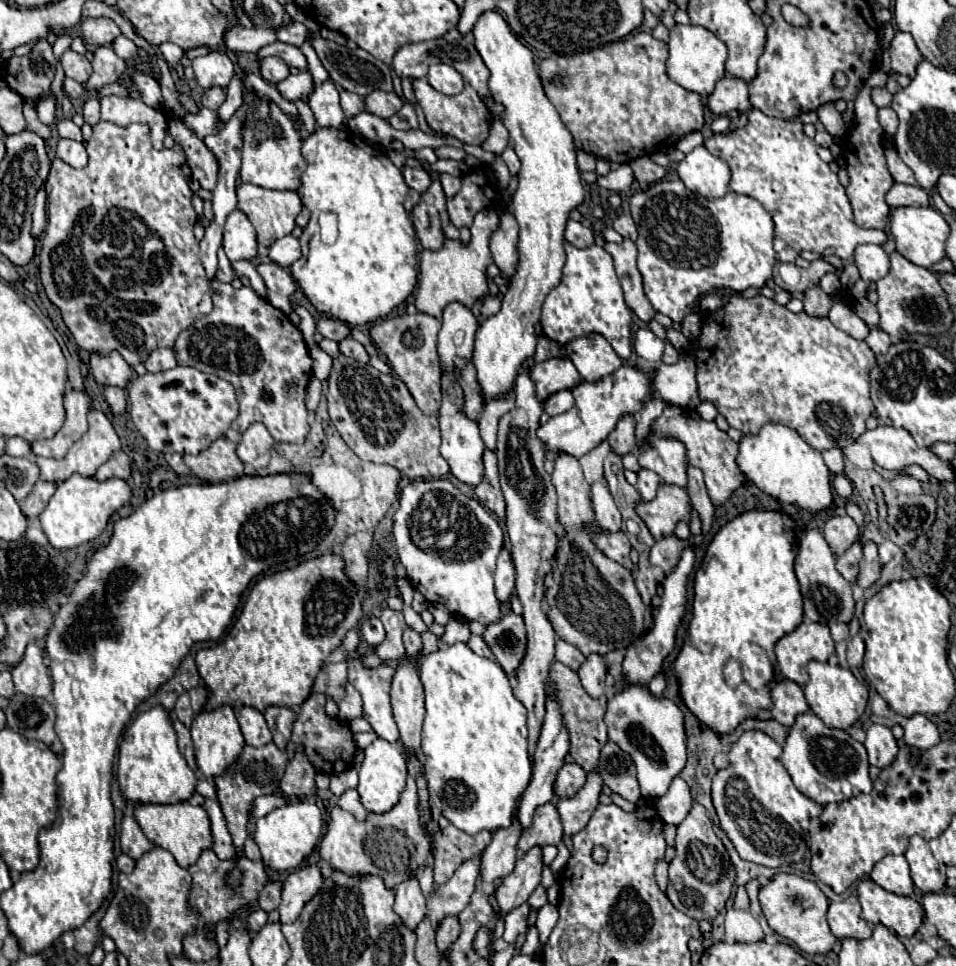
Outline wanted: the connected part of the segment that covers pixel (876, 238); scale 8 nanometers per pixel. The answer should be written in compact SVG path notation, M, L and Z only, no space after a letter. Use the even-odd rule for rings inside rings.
M750 109L746 127L716 133L704 145L712 155L728 163L732 171L730 191L760 201L774 219L776 237L794 251L814 251L852 261L856 245L882 245L886 241L884 231L866 231L854 223L852 205L838 175L818 157L814 139L804 135L800 123L788 123Z

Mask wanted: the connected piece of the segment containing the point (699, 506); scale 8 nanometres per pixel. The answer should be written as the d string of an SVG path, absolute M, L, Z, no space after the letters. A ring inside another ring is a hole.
M688 467L686 469L688 473L688 495L690 495L690 501L694 505L694 509L700 513L700 519L702 519L702 531L708 533L710 525L712 525L712 517L714 517L714 505L708 497L708 491L706 491L706 485L704 485L704 479L702 479L702 471L698 467Z

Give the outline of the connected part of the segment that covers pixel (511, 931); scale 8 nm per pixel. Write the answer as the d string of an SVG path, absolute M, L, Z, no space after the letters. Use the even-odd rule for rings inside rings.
M522 903L520 907L508 911L508 915L504 917L506 929L504 929L504 935L502 935L506 943L514 943L516 937L528 929L528 923L526 923L528 911L530 911L530 905L528 903Z

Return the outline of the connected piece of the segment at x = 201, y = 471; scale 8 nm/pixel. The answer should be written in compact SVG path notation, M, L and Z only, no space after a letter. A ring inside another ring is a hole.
M228 437L216 439L212 447L198 455L184 455L184 463L202 481L228 481L244 473L244 463L236 457L236 443Z

